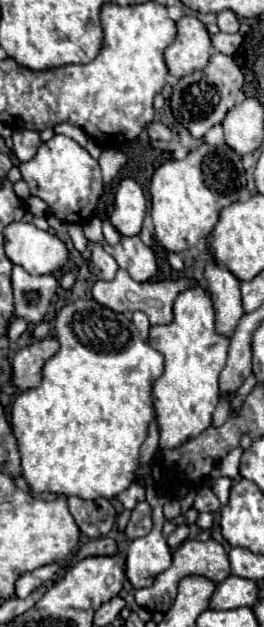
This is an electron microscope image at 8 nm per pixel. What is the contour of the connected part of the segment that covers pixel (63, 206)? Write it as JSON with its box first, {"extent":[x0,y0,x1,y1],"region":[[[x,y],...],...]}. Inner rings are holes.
{"extent":[19,134,103,224],"region":[[[55,134],[51,140],[39,146],[37,154],[29,162],[21,164],[19,168],[23,180],[29,184],[31,194],[45,200],[51,214],[57,216],[61,222],[85,224],[89,218],[93,218],[97,202],[103,194],[101,168],[99,162],[91,158],[89,152],[81,148],[75,140]],[[91,180],[93,180],[93,188],[91,188]]]}

